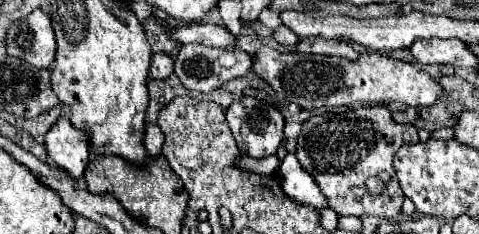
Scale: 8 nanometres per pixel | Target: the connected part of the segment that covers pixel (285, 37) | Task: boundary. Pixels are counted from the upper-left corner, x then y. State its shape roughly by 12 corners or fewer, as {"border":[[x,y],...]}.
{"border":[[285,25],[273,35],[281,45],[293,47],[299,37]]}

